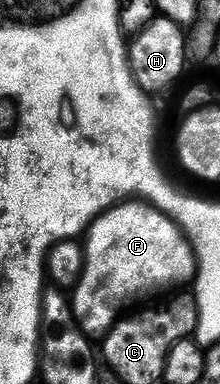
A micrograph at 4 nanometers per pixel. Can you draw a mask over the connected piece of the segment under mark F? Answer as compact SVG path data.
M124 200L119 206L112 207L100 215L86 231L82 242L84 265L79 281L70 294L72 316L81 330L89 336L103 335L112 329L118 316L125 313L124 306L139 294L152 294L155 290L168 290L171 286L191 283L196 276L196 253L185 238L183 230L155 206L142 200Z

